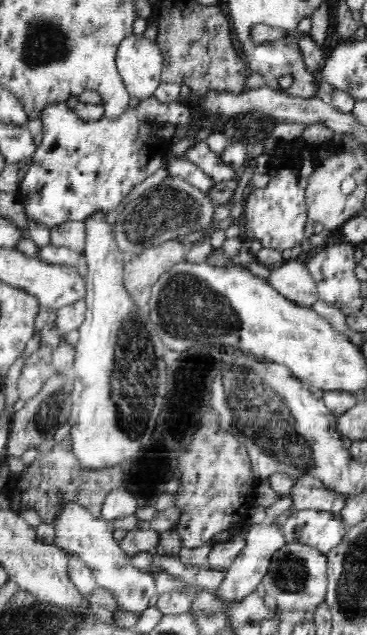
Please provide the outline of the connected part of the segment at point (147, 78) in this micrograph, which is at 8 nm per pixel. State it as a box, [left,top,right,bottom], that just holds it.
[116,34,165,100]

